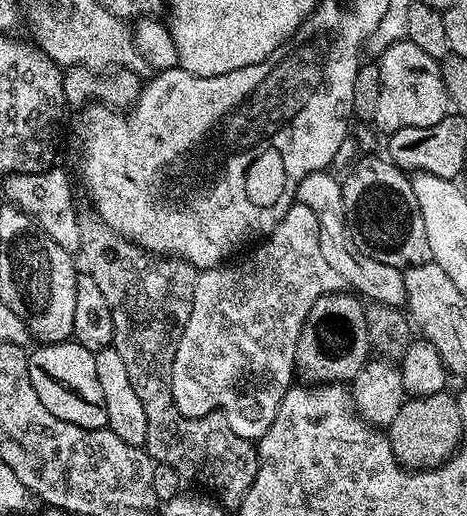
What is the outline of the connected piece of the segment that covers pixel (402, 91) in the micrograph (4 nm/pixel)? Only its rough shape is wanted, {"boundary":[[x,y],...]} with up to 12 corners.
{"boundary":[[387,46],[372,123],[392,134],[450,115],[441,65]]}

